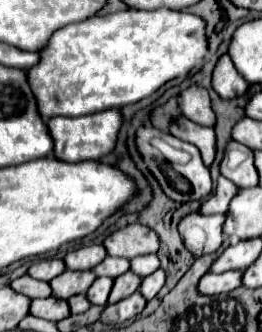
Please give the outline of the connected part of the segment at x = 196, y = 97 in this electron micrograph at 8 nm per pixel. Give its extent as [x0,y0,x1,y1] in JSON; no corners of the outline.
[181,86,215,126]

